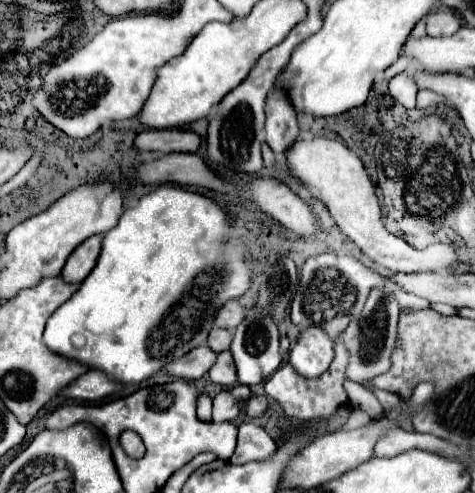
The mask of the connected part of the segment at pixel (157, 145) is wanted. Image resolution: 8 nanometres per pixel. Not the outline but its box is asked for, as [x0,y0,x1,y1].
[134,129,200,153]

